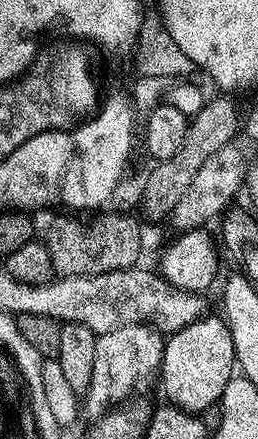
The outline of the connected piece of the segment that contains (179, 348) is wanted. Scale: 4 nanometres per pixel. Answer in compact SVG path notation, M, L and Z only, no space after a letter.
M203 317L190 323L188 326L171 334L164 343L164 362L160 368L162 375L162 387L173 406L179 407L182 411L201 413L209 407L215 406L221 400L228 381L235 378L236 360L234 357L234 342L230 332L229 322L225 318L209 319Z

